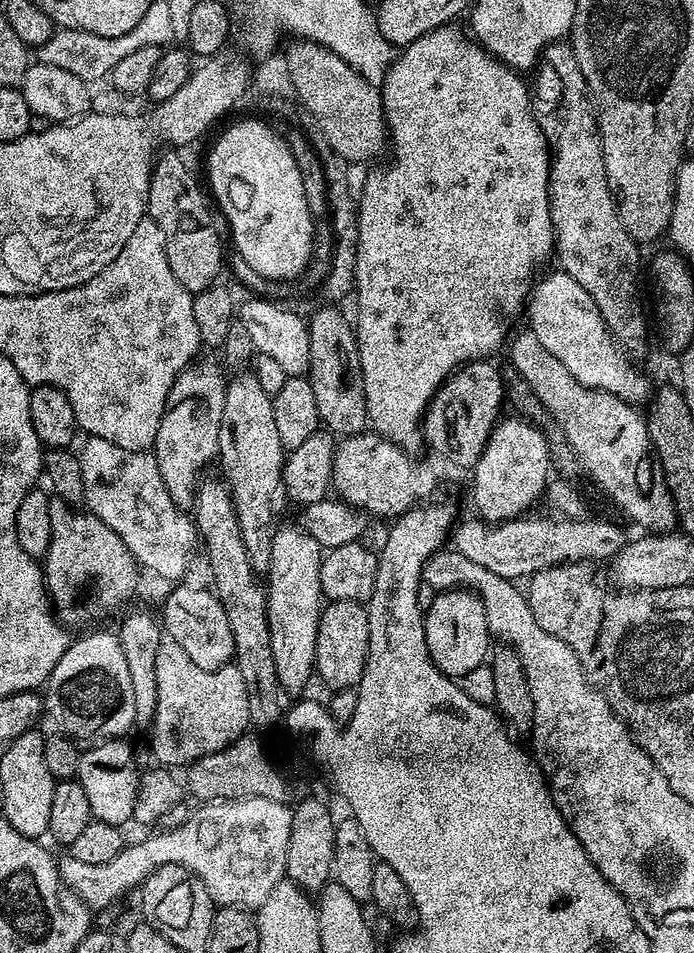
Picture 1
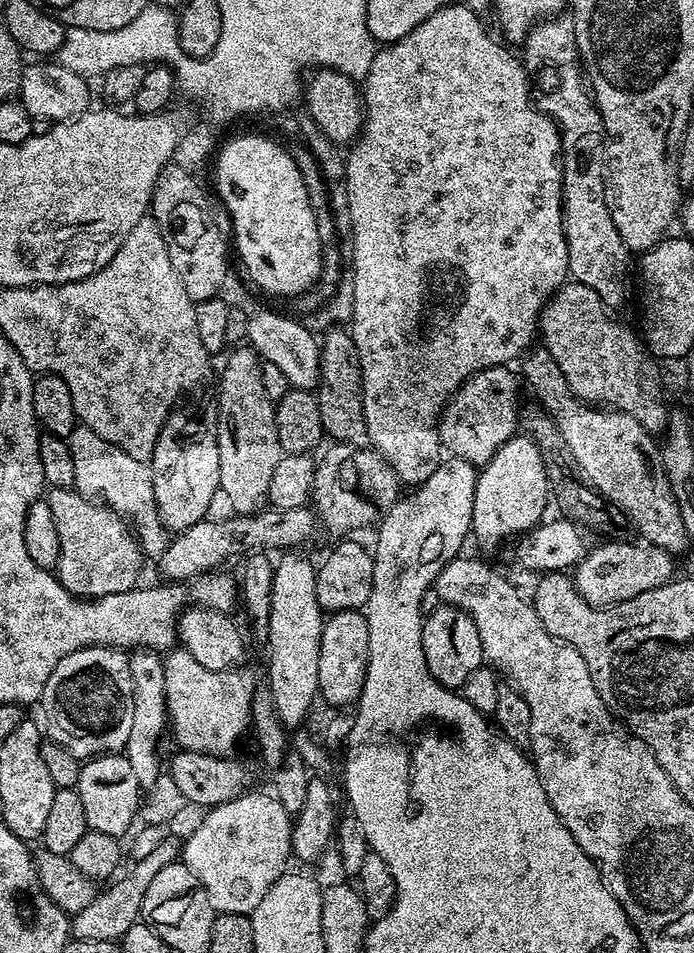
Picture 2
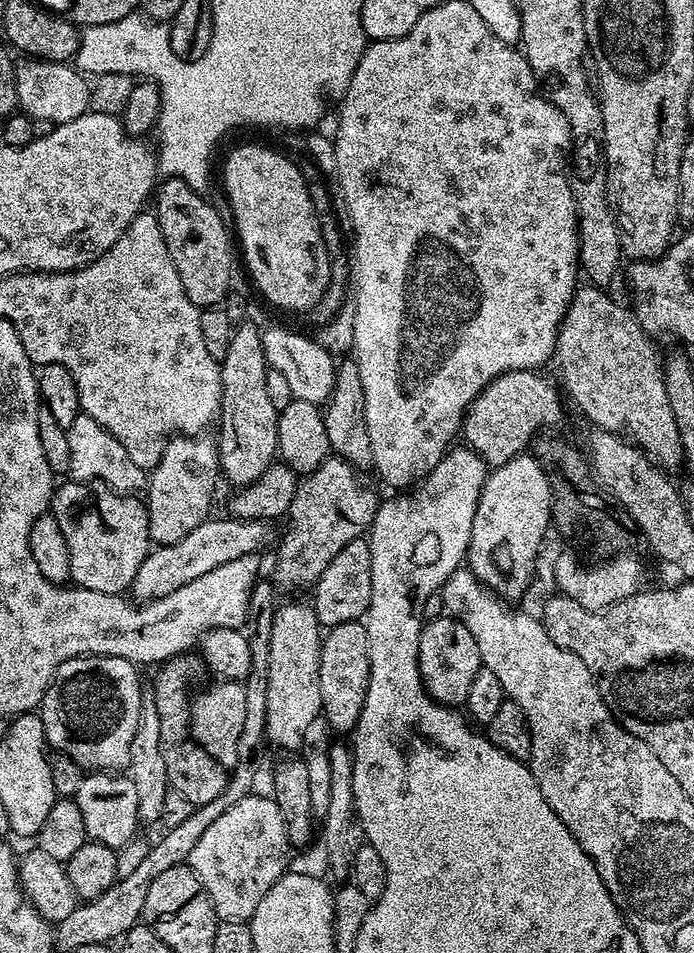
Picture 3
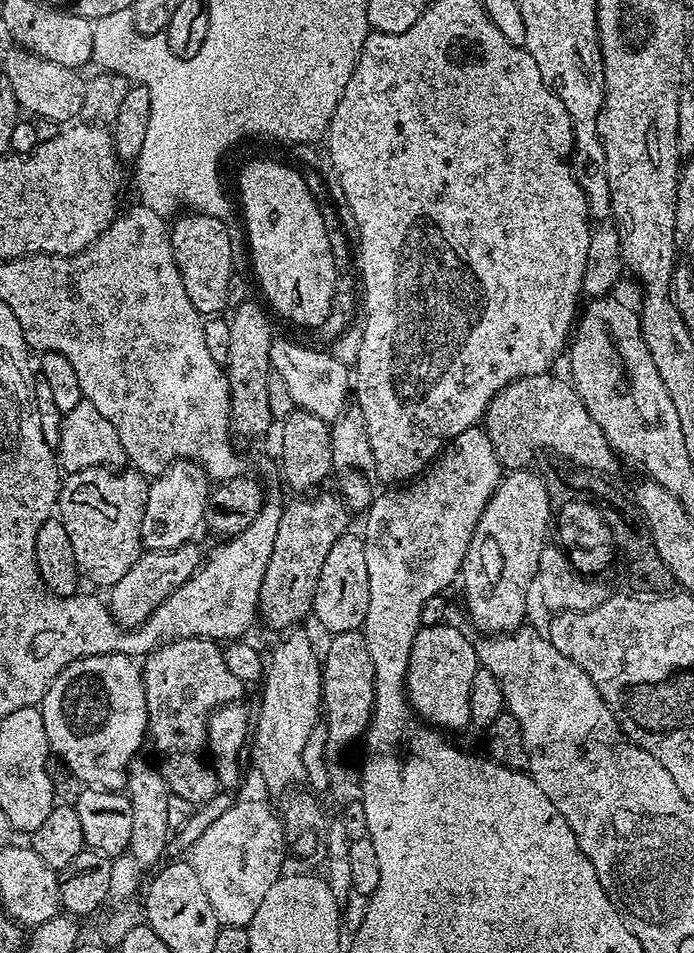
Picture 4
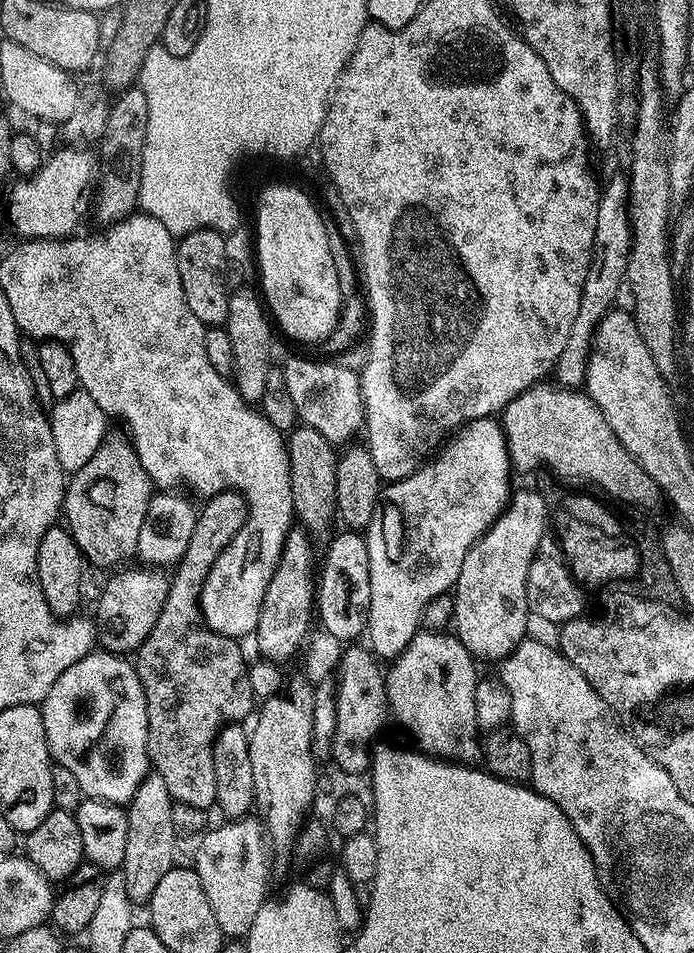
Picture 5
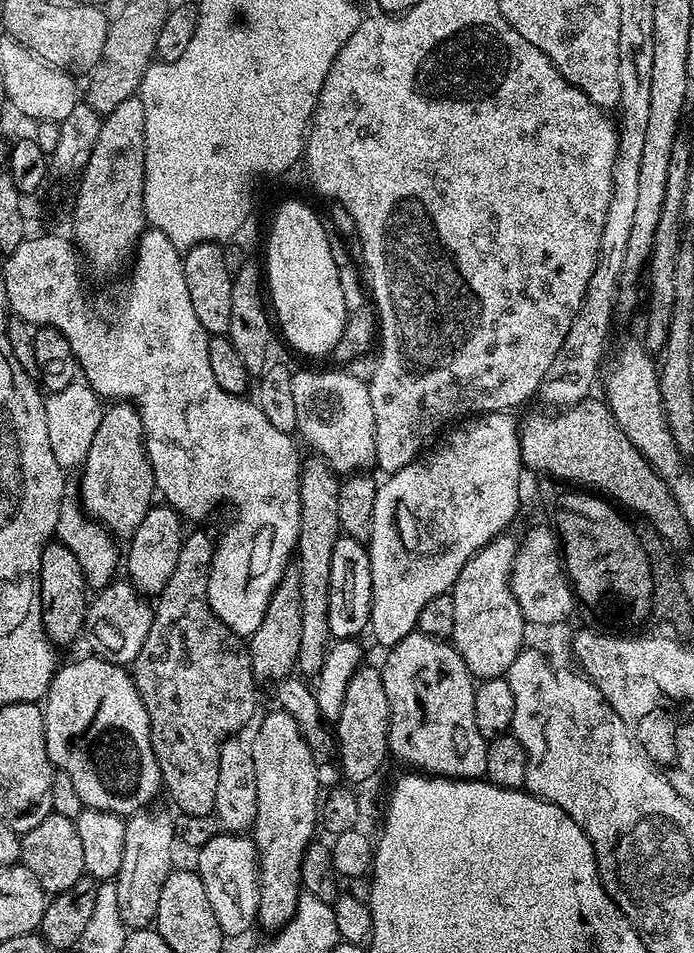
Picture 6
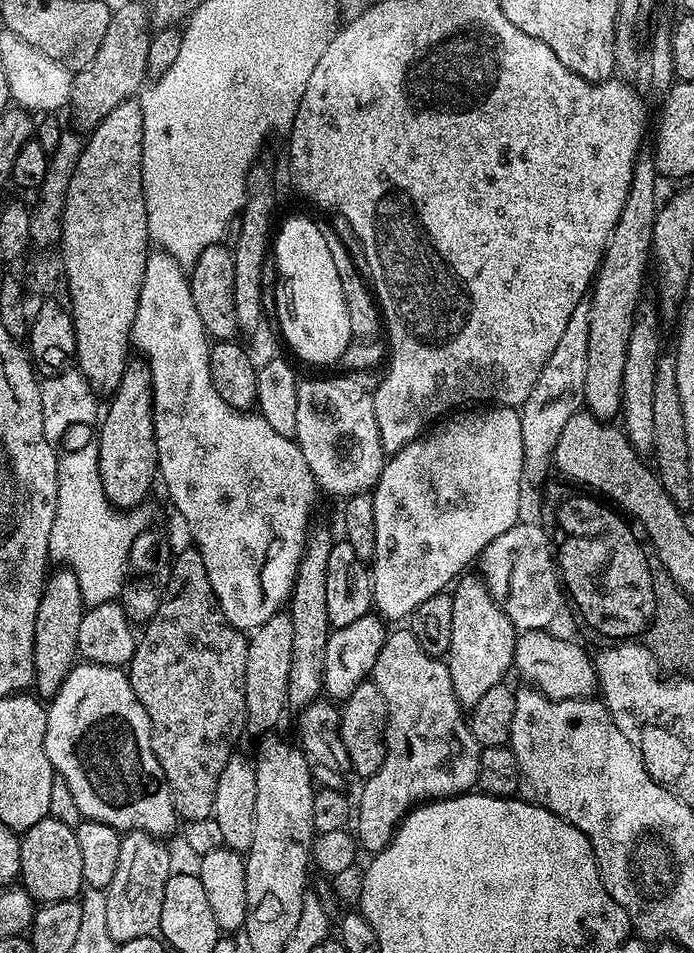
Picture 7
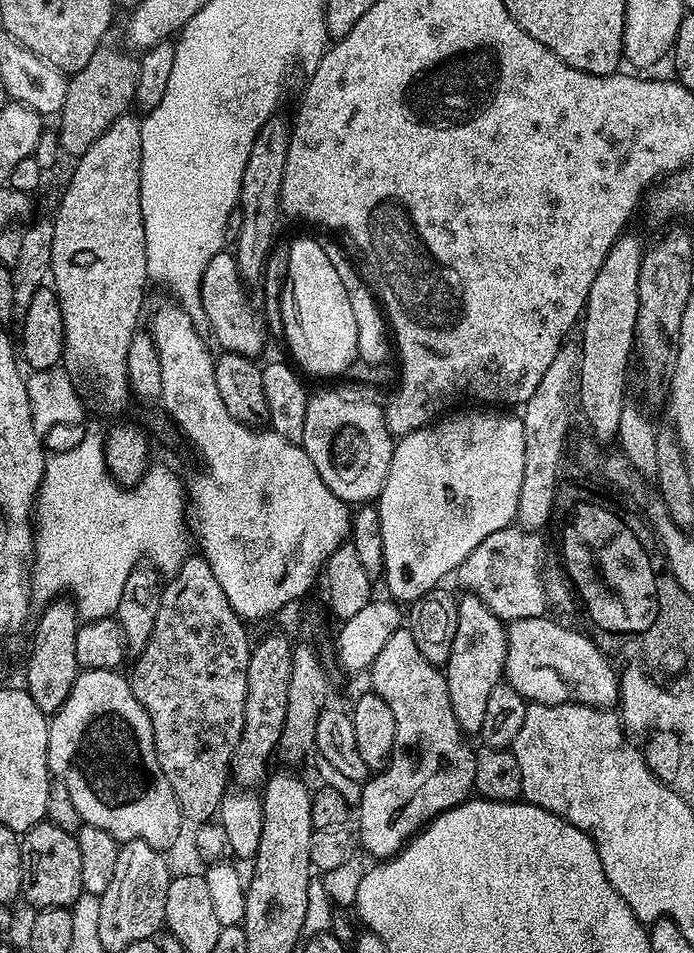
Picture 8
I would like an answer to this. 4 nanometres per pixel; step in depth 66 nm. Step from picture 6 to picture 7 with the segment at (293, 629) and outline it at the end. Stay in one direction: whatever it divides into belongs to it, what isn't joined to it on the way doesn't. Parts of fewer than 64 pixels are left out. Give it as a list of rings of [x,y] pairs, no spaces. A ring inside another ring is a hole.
[[[287,611],[272,615],[262,626],[251,633],[246,654],[246,714],[247,731],[268,734],[284,716],[289,707],[288,679],[290,678],[290,654],[294,650],[294,622]]]

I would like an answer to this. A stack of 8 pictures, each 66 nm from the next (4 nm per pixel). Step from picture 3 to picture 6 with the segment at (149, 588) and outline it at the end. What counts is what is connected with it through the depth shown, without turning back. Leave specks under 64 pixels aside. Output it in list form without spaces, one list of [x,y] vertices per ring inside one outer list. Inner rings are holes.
[[[124,578],[113,579],[95,595],[89,599],[84,615],[82,640],[88,643],[87,651],[98,660],[131,666],[134,658],[138,658],[138,650],[142,650],[142,642],[146,642],[146,634],[150,634],[153,605],[142,598],[136,587]]]

